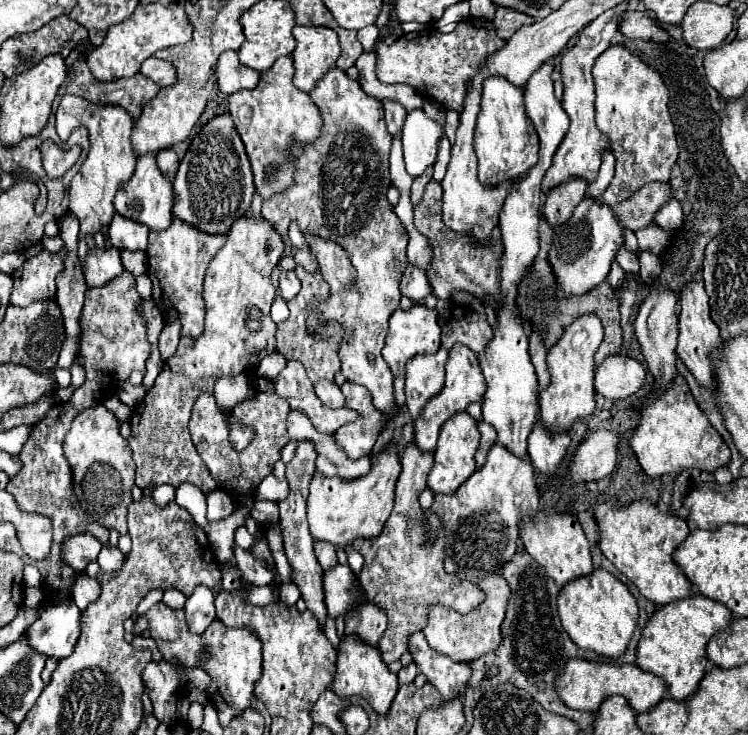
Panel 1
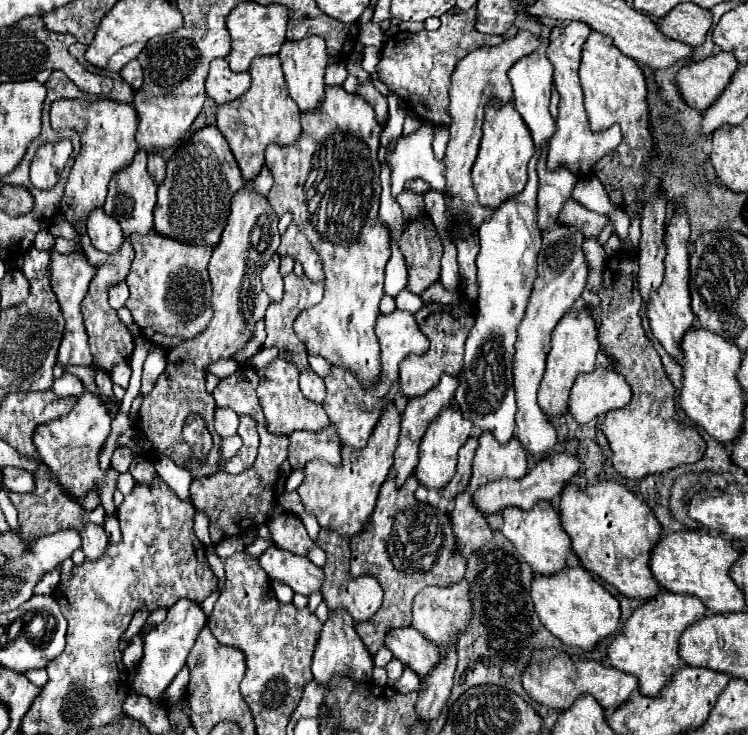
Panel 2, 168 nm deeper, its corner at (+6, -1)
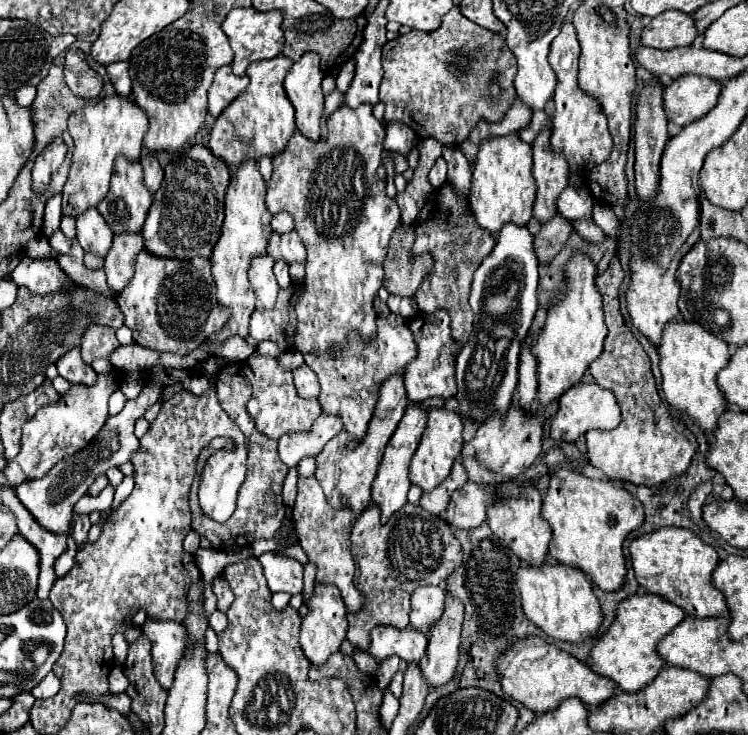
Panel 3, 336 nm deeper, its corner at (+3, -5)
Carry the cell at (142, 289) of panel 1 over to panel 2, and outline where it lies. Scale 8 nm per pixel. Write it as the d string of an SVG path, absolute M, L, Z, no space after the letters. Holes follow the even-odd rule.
M120 282L110 288L110 306L112 308L116 308L116 310L122 308L126 304L126 300L128 300L128 284L126 282Z

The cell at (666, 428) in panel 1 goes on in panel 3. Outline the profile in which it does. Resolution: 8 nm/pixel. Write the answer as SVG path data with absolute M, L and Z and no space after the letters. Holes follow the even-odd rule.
M613 258L609 268L597 276L597 288L603 296L605 324L609 334L605 338L601 356L589 366L589 374L595 378L595 382L607 390L613 390L621 408L621 424L611 432L589 430L585 434L587 460L591 466L603 470L609 478L625 480L631 484L657 486L673 476L683 474L689 468L697 450L697 440L691 430L683 426L683 422L671 418L669 410L659 398L649 356L633 332L623 324L623 316L619 312L619 288L623 278L625 272L617 258Z

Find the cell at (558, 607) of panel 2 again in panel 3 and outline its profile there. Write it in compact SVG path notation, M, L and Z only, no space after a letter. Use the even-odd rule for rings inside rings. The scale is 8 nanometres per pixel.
M549 560L543 566L521 566L517 570L517 586L521 592L521 606L525 616L549 638L579 644L585 638L593 638L599 634L599 626L603 620L601 606L581 570L559 562L553 564Z

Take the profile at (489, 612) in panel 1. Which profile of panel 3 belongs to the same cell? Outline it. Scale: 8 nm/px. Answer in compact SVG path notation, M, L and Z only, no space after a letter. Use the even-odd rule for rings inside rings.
M421 586L411 592L411 612L409 620L415 630L427 632L441 614L445 604L445 590L441 586Z

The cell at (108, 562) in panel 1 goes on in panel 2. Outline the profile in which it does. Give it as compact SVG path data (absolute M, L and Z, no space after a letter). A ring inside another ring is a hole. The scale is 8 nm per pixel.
M88 524L80 536L82 536L82 552L86 554L88 560L96 560L104 556L104 550L108 548L108 536L102 526Z

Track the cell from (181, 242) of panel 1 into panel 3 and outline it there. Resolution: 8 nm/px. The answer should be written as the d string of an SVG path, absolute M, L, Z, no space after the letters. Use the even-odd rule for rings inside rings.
M147 250L139 252L135 274L121 290L117 304L123 310L125 326L133 330L135 344L179 356L189 354L205 338L217 334L231 314L215 298L215 282L207 258L171 260L153 256Z

